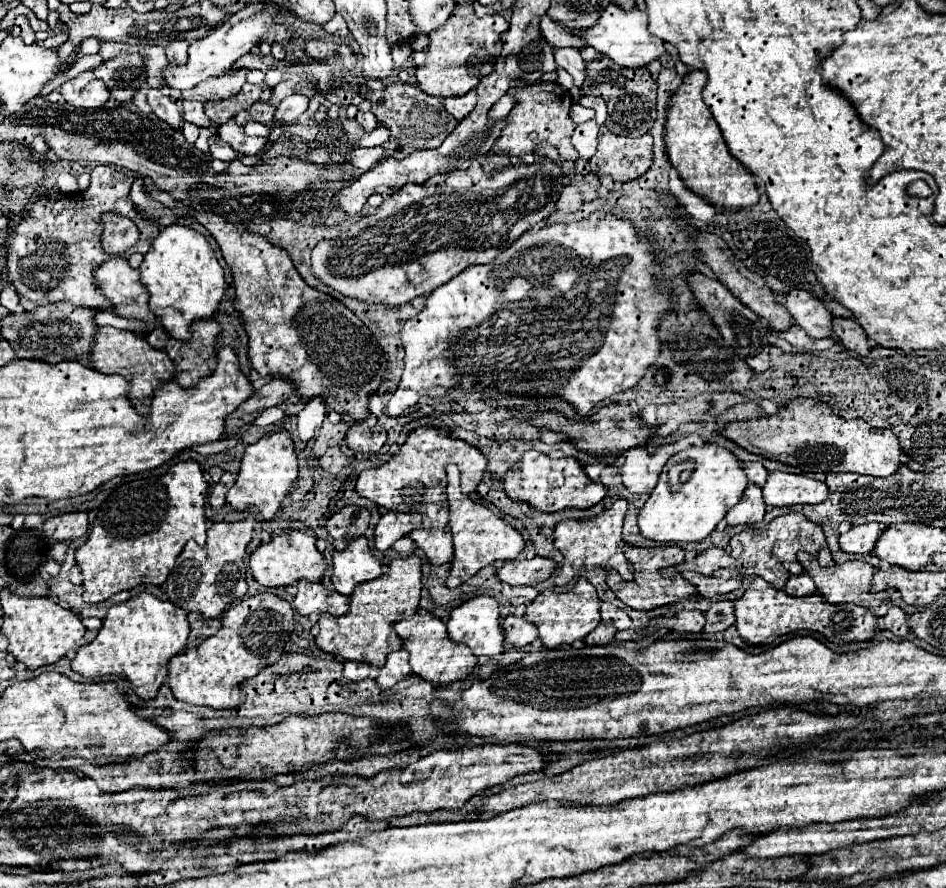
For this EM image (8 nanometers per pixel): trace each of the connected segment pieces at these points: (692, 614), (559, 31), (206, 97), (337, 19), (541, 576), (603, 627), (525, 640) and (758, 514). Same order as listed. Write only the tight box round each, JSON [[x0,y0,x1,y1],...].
[[675,609,705,633],[541,15,587,49],[183,71,245,101],[323,15,347,37],[497,557,557,585],[585,623,617,645],[501,615,537,647],[725,483,765,525]]

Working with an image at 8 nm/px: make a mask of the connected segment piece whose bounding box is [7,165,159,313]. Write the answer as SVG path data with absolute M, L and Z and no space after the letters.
M97 165L91 171L91 185L87 191L75 195L63 195L61 199L41 197L27 219L23 219L7 237L7 279L15 285L21 307L31 311L41 305L67 301L79 307L111 311L109 299L97 287L95 271L111 255L101 249L99 243L99 213L115 211L131 217L141 231L139 243L127 253L147 253L151 241L157 237L159 227L151 219L141 217L137 207L129 203L129 187L135 179L109 167Z

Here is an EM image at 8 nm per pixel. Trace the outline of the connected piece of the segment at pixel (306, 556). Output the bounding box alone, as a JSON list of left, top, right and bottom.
[249,529,325,587]

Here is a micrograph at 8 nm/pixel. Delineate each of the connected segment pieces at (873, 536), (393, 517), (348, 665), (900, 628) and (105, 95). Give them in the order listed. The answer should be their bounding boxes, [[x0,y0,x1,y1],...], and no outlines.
[[839,523,881,555],[375,511,423,551],[343,661,371,681],[883,607,909,637],[61,71,109,109]]

